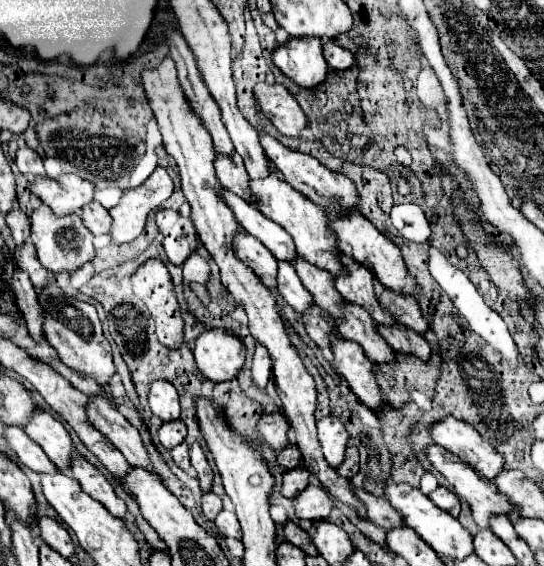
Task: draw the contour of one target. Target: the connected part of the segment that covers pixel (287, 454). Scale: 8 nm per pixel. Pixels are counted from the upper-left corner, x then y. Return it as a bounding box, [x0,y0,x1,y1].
[277,445,301,469]

